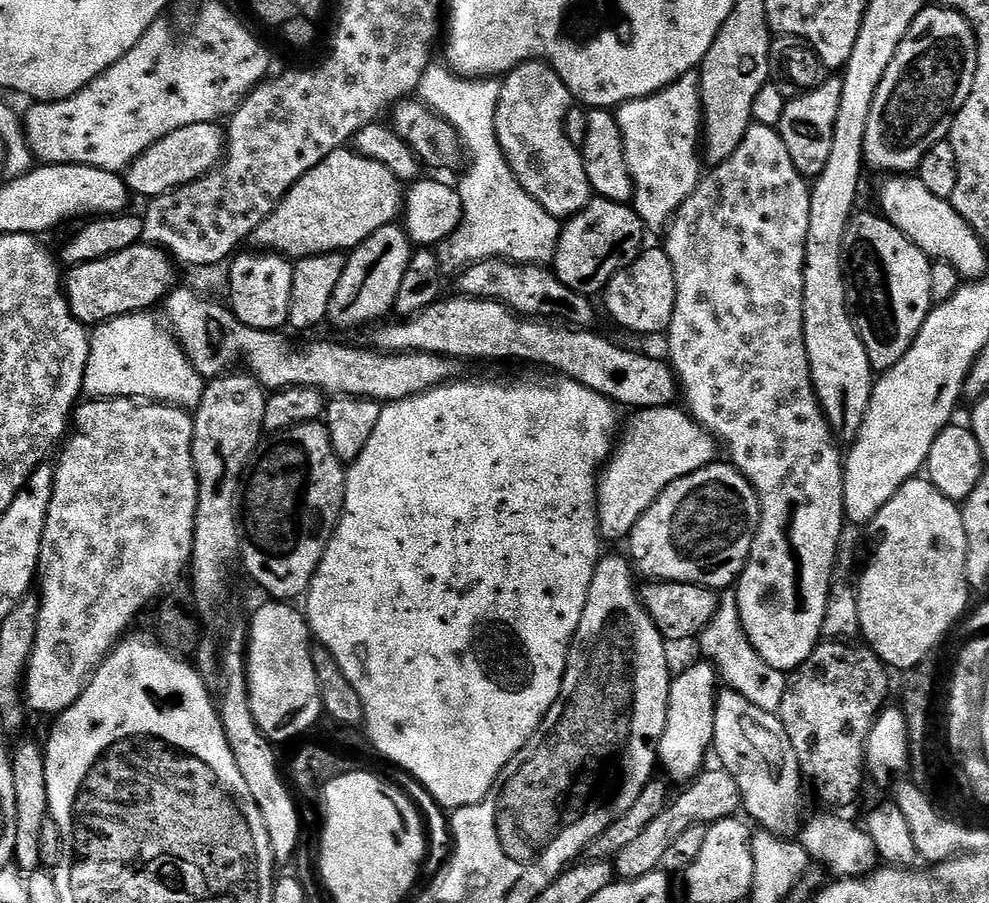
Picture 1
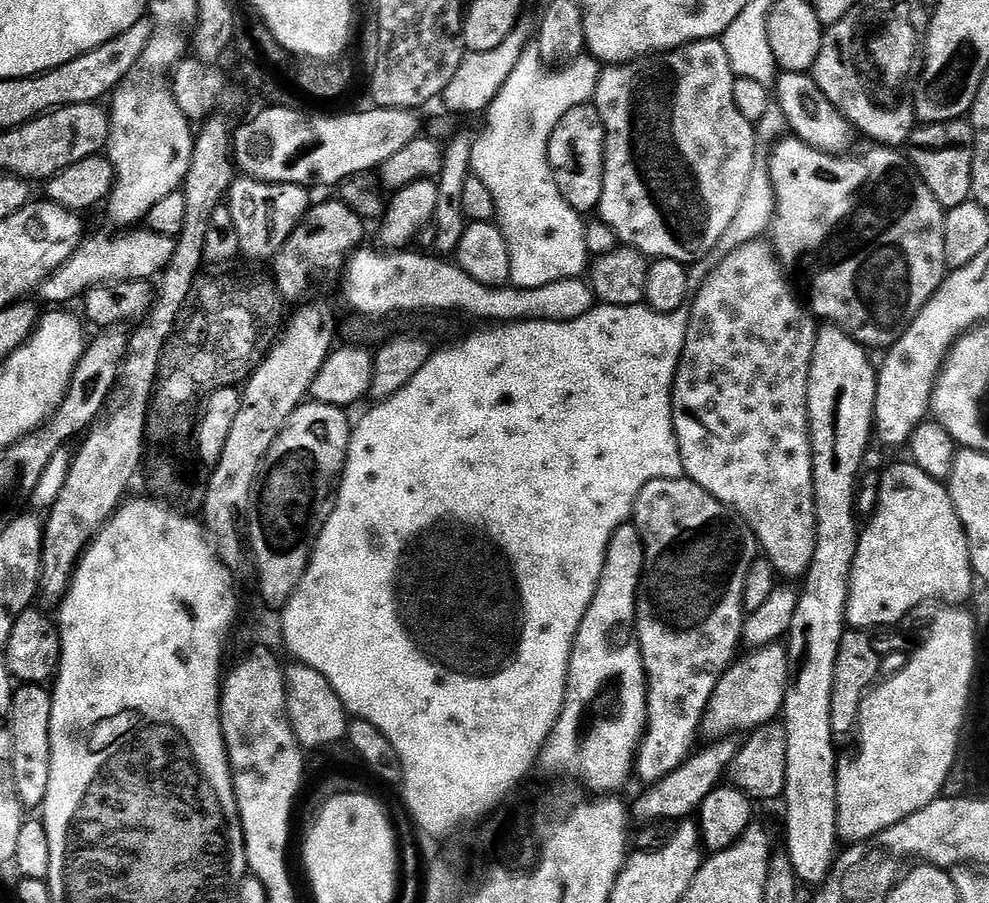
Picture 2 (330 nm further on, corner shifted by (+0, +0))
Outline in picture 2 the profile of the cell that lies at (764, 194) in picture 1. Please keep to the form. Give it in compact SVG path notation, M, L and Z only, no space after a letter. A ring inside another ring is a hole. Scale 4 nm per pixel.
M753 242L741 244L733 250L713 272L704 276L704 285L695 289L688 308L688 329L686 346L682 350L680 365L676 371L676 381L672 387L672 421L678 438L678 446L684 463L684 476L693 480L702 490L706 490L718 502L722 502L746 525L763 555L776 568L781 577L803 577L814 558L816 541L816 499L814 498L814 478L812 477L812 441L808 430L808 383L810 382L810 362L814 358L814 342L818 331L815 319L806 311L805 305L796 301L797 293L788 289L776 258L770 253L767 243Z

